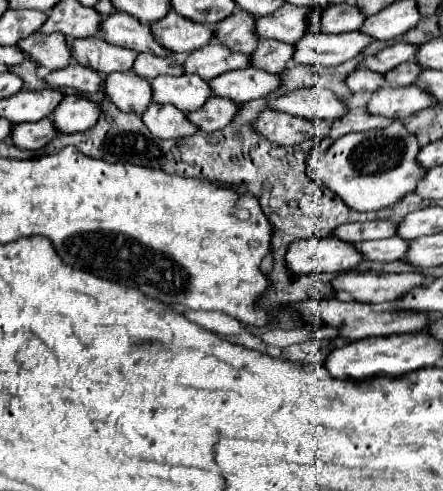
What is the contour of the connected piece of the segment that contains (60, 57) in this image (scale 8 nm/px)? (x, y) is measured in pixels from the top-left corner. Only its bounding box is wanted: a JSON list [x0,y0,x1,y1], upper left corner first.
[18,33,72,69]

